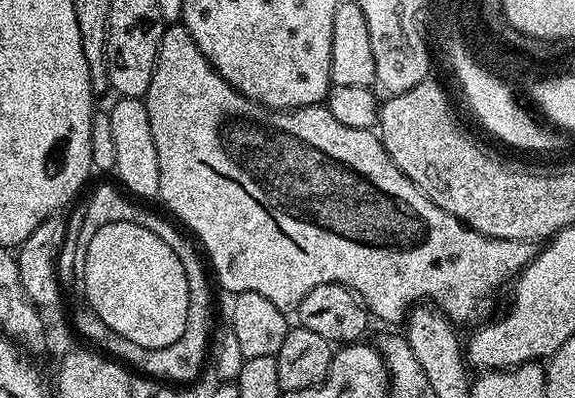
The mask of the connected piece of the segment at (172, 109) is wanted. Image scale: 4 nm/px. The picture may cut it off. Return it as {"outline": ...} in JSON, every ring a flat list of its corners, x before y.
{"outline":[[183,24,165,25,162,40,158,44,150,88,145,92,143,99,146,104,146,112,150,112,150,132,154,136,154,148,158,148,159,201,164,201,165,208,163,207,163,209,173,219,178,220,181,227,189,226,196,233,195,241,202,247,203,253,210,263,211,273,214,278,214,273,216,273,217,280,226,289,232,290,233,295,242,292,258,292,258,296,266,296,266,300,270,300,270,304,288,312,304,299,306,292,310,292,310,288,318,288,318,284,337,282,360,297,361,302,368,307,368,313,373,319,381,318,384,322,403,323,413,306,427,300,436,309,443,312,449,322,453,324,461,324,460,322,480,324,493,313,493,311,491,312,492,293,499,286,507,287,521,270,528,267,528,263,534,257,533,243,522,240,498,240,490,236,482,236,478,232,468,229,454,216,450,216,450,212,438,208,438,204,434,204,434,200,427,198,398,169,394,160,390,160,386,148,372,130,346,128,346,124,334,120,327,105,299,106,296,110,270,110,268,107,259,106,254,100,242,96,229,82,222,80,222,76,211,66,208,58,202,56,198,44,194,44,190,32]]}

